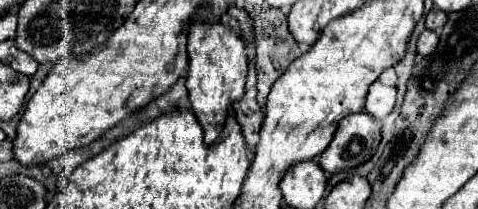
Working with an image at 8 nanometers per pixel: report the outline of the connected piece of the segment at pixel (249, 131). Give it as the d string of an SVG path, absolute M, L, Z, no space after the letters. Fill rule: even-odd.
M248 67L248 81L246 81L246 95L242 101L234 103L234 115L236 121L242 127L244 139L248 149L254 153L258 139L260 139L260 125L262 125L262 107L256 101L256 71L254 67Z

